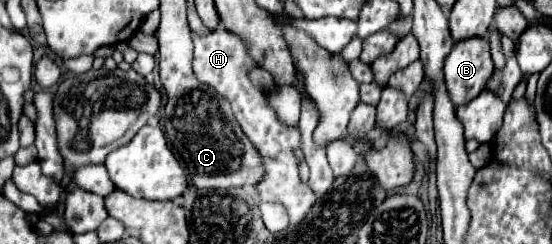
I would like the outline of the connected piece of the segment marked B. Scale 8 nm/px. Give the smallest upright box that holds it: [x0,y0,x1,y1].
[444,37,494,105]

